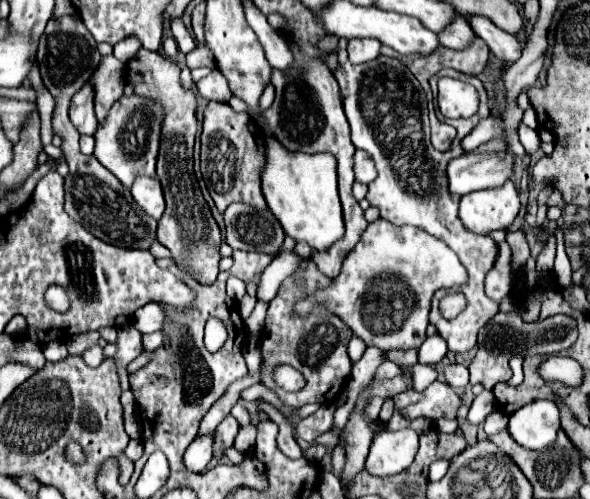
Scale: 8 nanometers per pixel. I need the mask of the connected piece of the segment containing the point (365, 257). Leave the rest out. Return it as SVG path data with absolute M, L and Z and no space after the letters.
M378 218L372 224L368 224L360 242L346 256L340 276L336 276L330 282L330 286L316 290L316 292L308 294L306 298L298 300L294 304L294 314L304 318L314 308L324 306L324 308L328 308L328 312L332 312L340 320L344 320L350 326L350 330L358 338L362 338L368 346L378 346L382 350L416 348L426 338L432 294L438 288L460 286L460 284L464 284L464 280L466 280L464 266L460 264L458 256L442 240L438 240L438 238L434 238L434 236L426 234L424 230L414 228L414 226L394 226L394 224Z

